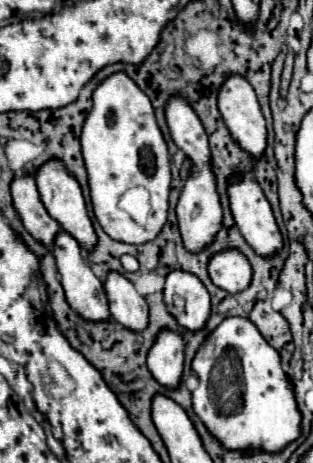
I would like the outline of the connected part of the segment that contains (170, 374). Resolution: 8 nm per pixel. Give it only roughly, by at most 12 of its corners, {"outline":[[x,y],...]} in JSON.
{"outline":[[162,328],[148,350],[148,370],[176,388],[184,366],[184,340]]}

